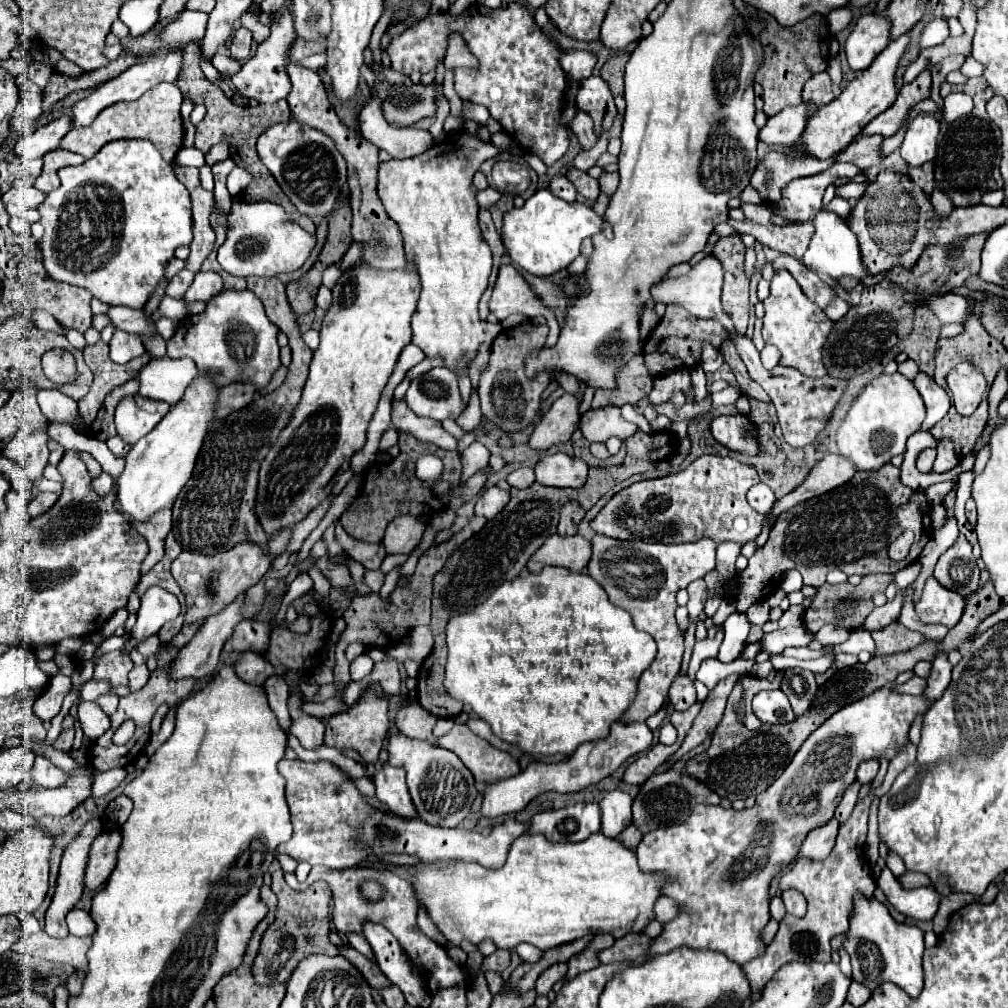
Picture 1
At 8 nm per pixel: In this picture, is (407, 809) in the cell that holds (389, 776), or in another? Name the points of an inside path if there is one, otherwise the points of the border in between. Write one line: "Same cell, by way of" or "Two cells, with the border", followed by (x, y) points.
Same cell, by way of (405, 800)

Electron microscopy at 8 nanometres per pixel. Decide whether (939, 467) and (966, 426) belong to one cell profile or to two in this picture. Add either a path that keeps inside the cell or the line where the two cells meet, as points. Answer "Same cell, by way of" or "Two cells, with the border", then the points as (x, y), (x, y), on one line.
Two cells, with the border (941, 440), (949, 439), (952, 442), (952, 445), (954, 446), (954, 451), (956, 452), (956, 457), (958, 457), (959, 460)

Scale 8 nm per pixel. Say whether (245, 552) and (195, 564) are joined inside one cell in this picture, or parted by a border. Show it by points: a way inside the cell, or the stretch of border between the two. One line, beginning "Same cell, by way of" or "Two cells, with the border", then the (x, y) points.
Same cell, by way of (224, 563)

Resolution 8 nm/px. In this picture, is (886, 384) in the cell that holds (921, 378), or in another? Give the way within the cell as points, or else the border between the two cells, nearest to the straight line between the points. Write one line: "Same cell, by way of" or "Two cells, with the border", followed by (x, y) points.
Two cells, with the border (913, 381), (914, 387), (918, 389), (918, 393), (920, 393), (926, 405), (927, 415), (925, 421), (922, 423), (921, 430)

